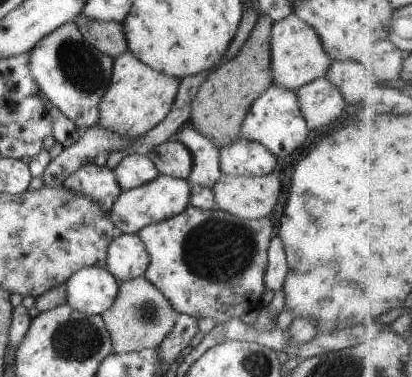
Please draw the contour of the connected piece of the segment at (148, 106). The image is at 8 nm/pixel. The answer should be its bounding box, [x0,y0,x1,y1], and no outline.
[98,50,181,138]

